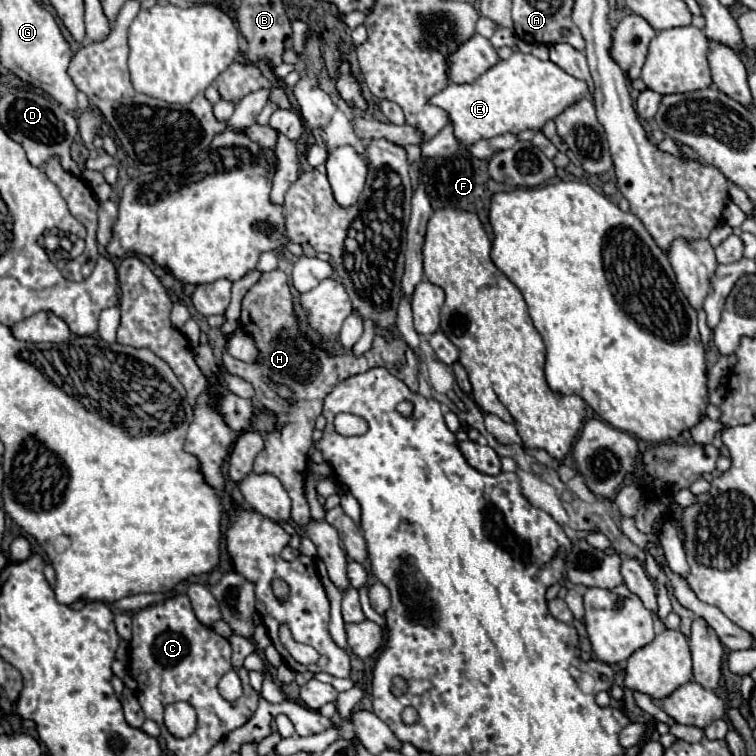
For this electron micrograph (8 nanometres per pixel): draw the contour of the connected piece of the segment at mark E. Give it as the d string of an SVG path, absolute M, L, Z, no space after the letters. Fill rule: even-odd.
M517 51L507 61L499 61L495 67L483 73L475 83L465 83L465 85L451 83L447 89L433 95L431 103L449 113L449 119L455 127L455 135L459 137L459 141L471 145L479 139L491 139L503 133L521 133L523 129L541 129L549 119L555 119L567 107L581 101L587 93L589 93L589 87L585 81L565 73L553 61L539 61L533 55L523 55Z

